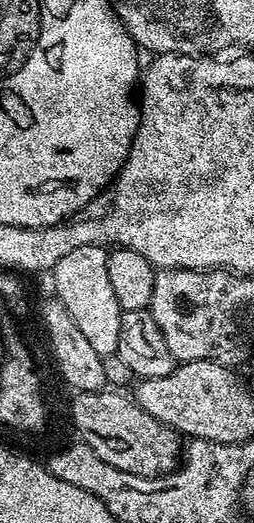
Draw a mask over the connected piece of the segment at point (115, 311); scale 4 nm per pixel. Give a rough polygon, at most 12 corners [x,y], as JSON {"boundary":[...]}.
{"boundary":[[108,251],[57,260],[58,301],[98,354],[114,354],[124,310]]}

